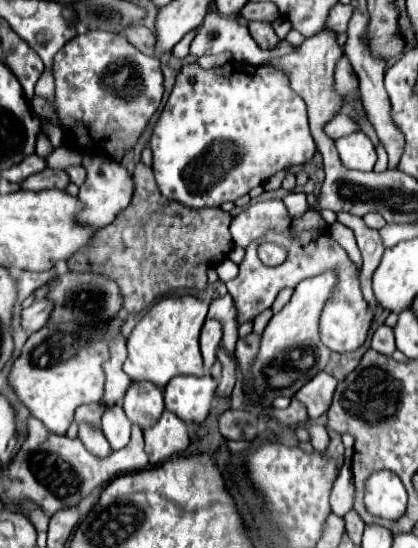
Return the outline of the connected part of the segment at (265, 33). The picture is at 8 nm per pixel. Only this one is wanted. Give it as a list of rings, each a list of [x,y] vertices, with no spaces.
[[[249,24],[249,32],[263,50],[273,50],[281,42],[271,24]]]

